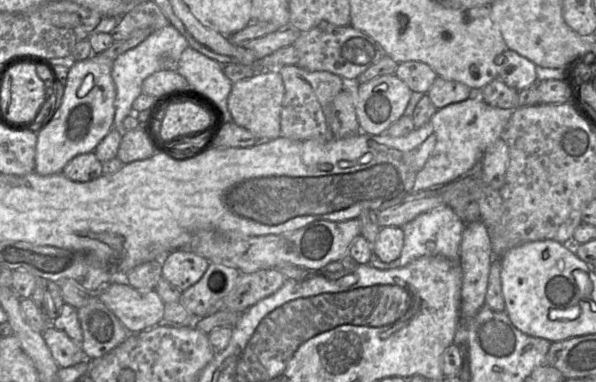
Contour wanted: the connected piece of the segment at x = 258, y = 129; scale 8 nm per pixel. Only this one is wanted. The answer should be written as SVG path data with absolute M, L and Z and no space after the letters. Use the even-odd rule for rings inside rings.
M277 70L258 71L253 77L232 84L227 105L233 122L252 132L260 141L281 136L280 114L284 97L284 84Z

